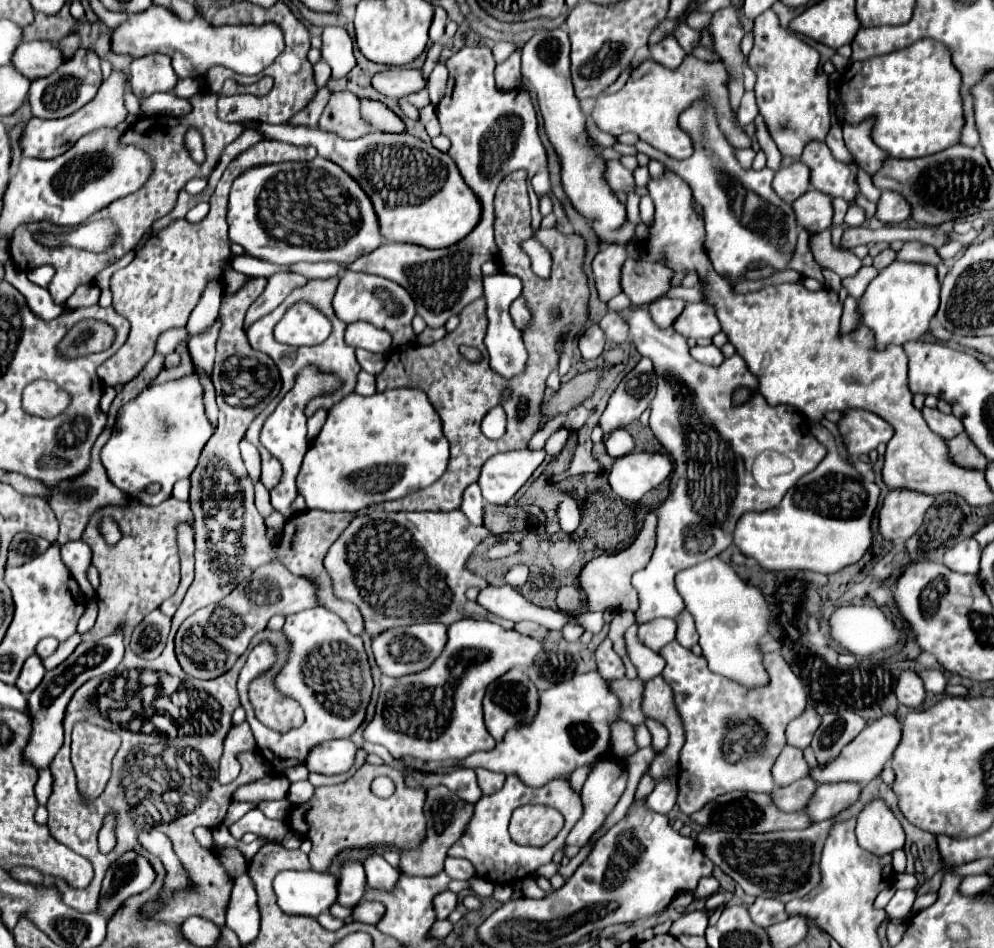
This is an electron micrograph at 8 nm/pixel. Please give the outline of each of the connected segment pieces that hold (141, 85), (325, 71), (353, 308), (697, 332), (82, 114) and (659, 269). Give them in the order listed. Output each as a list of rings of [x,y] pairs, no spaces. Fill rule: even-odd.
[[[144,55],[132,61],[130,65],[130,87],[132,93],[142,99],[156,91],[172,91],[178,81],[168,55]]]
[[[318,61],[312,69],[314,69],[314,81],[316,81],[316,85],[318,87],[324,87],[326,81],[330,79],[330,67],[328,67],[328,63]]]
[[[346,271],[340,277],[336,295],[332,299],[332,307],[336,311],[336,317],[344,323],[356,323],[356,321],[368,321],[376,327],[384,327],[392,335],[392,347],[407,349],[410,343],[416,341],[416,335],[412,331],[412,317],[416,315],[414,299],[408,295],[408,291],[394,281],[366,275],[366,273],[354,273]]]
[[[688,303],[686,309],[676,317],[672,329],[686,339],[700,339],[700,337],[714,337],[720,333],[720,321],[716,317],[716,309],[704,303]]]
[[[112,69],[110,77],[100,85],[98,95],[88,105],[84,105],[80,111],[76,111],[74,115],[64,117],[64,119],[54,119],[54,121],[32,117],[24,129],[22,155],[36,157],[36,159],[54,159],[54,157],[62,155],[64,151],[68,151],[68,147],[72,147],[80,137],[84,137],[92,131],[98,131],[102,127],[118,125],[128,115],[128,111],[124,109],[124,99],[122,99],[124,89],[126,89],[126,75],[120,69]]]
[[[626,259],[620,275],[620,287],[632,305],[648,305],[672,289],[674,271],[660,263]]]

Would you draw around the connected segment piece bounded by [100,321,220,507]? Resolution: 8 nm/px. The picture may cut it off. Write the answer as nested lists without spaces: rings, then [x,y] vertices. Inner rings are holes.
[[[216,321],[212,329],[200,337],[192,337],[190,357],[194,371],[174,381],[166,381],[162,385],[146,387],[140,395],[130,399],[116,417],[116,425],[112,429],[110,441],[104,445],[100,459],[106,469],[108,479],[126,493],[136,495],[136,499],[144,505],[160,505],[172,493],[172,477],[176,481],[188,477],[196,467],[202,447],[212,435],[212,423],[204,411],[204,387],[200,381],[202,373],[212,373],[214,363],[214,343],[218,337],[220,323]],[[148,483],[160,483],[162,489],[156,495],[148,495],[144,489]]]

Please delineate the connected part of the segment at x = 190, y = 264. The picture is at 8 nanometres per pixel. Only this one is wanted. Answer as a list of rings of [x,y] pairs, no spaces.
[[[260,141],[258,145],[240,153],[228,165],[214,195],[210,197],[210,213],[202,221],[198,223],[189,223],[186,219],[172,221],[168,227],[164,227],[156,237],[152,237],[144,247],[136,251],[134,263],[130,263],[126,269],[116,271],[112,275],[110,279],[112,307],[120,315],[124,315],[132,327],[130,327],[128,341],[120,347],[118,353],[110,358],[124,365],[110,365],[110,359],[106,359],[96,369],[104,385],[128,383],[130,379],[134,379],[144,369],[148,359],[152,359],[152,345],[156,343],[156,337],[168,329],[186,327],[188,319],[184,319],[184,315],[190,315],[194,307],[198,305],[208,281],[221,281],[224,273],[230,271],[232,253],[230,253],[228,229],[224,221],[226,221],[228,191],[234,179],[242,175],[242,171],[248,171],[258,165],[284,163],[284,161],[310,161],[316,155],[317,150],[312,146],[297,147],[282,143],[282,141]]]

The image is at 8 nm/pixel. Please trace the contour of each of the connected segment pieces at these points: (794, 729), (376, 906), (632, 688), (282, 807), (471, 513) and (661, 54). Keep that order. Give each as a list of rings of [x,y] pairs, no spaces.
[[[806,707],[806,711],[800,717],[792,719],[788,723],[788,729],[786,729],[788,745],[806,749],[818,729],[818,725],[820,725],[820,713],[816,713],[814,707]]]
[[[366,901],[366,903],[360,903],[360,907],[352,909],[352,917],[356,921],[364,921],[372,925],[376,925],[376,921],[380,921],[384,913],[386,913],[386,907],[380,905],[380,901]]]
[[[616,679],[608,681],[610,691],[620,699],[620,719],[632,725],[644,723],[644,715],[640,711],[640,701],[642,701],[642,689],[644,683],[640,679]]]
[[[262,801],[262,803],[258,803],[258,809],[268,819],[284,819],[284,815],[290,809],[290,803],[286,803],[286,801]]]
[[[472,483],[470,487],[466,487],[462,495],[460,511],[466,515],[466,519],[472,525],[482,525],[482,509],[484,509],[484,499],[480,495],[480,487],[478,483]]]
[[[666,35],[664,39],[650,45],[650,57],[668,69],[678,69],[680,63],[684,61],[686,53],[682,51],[682,47],[678,45],[678,41],[672,35]]]

